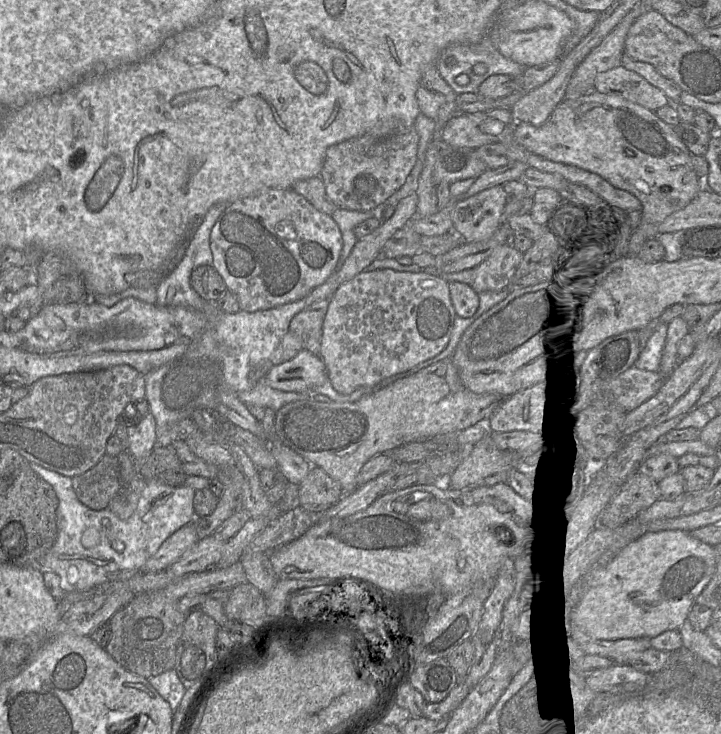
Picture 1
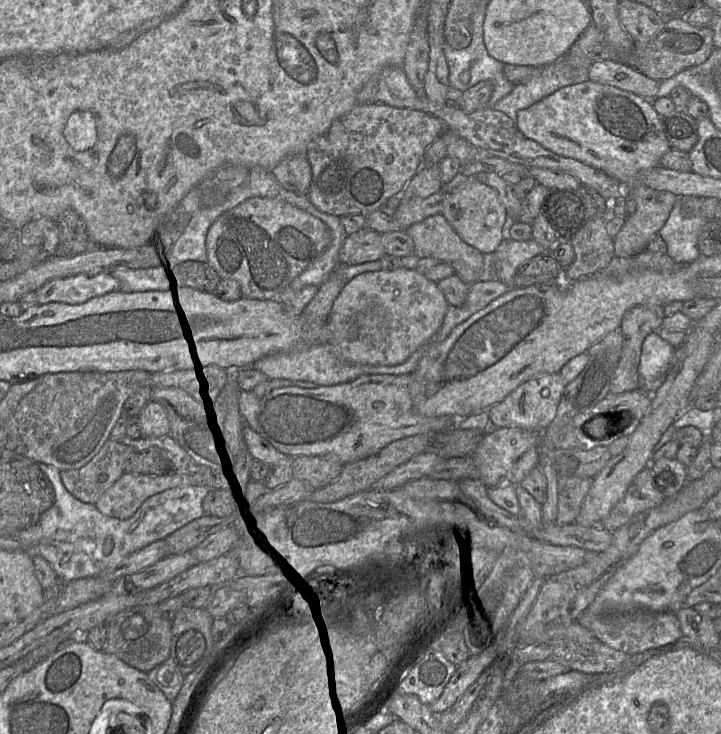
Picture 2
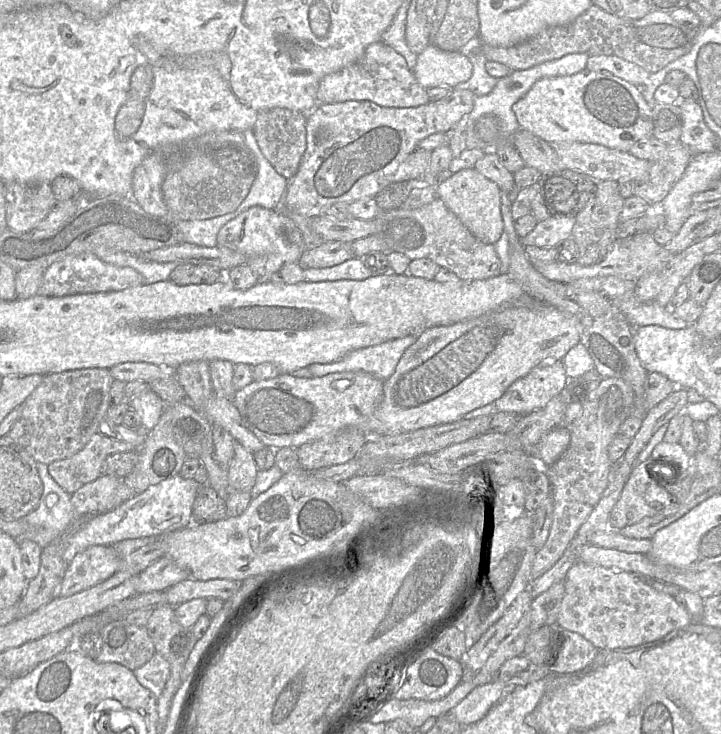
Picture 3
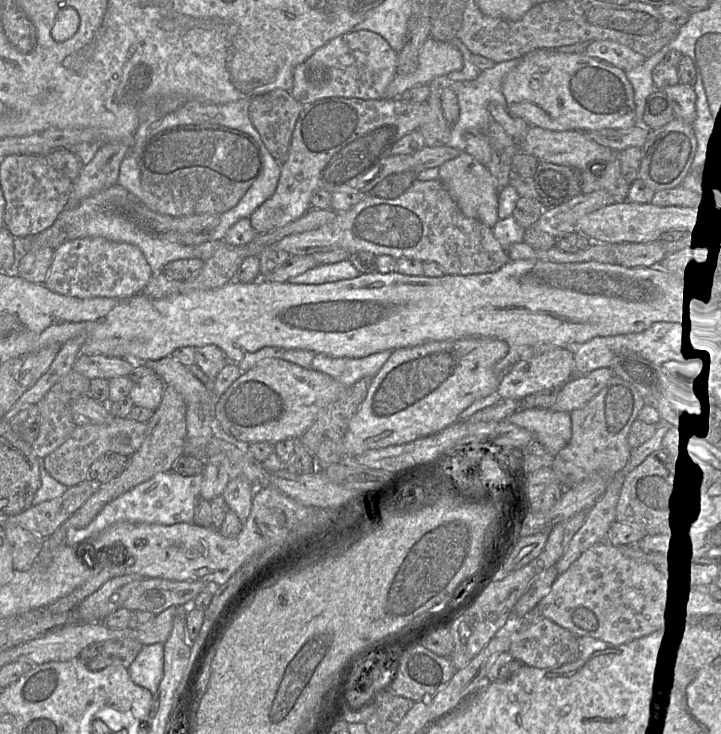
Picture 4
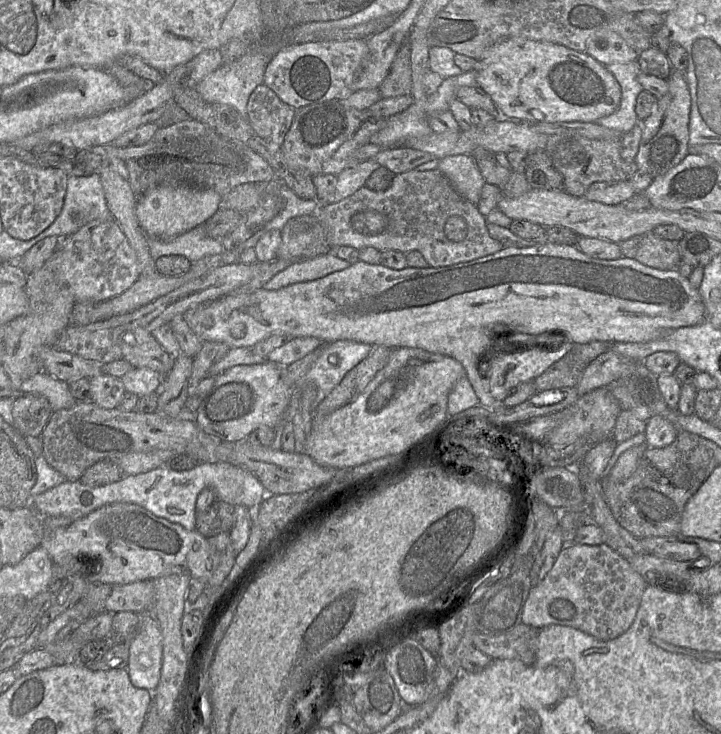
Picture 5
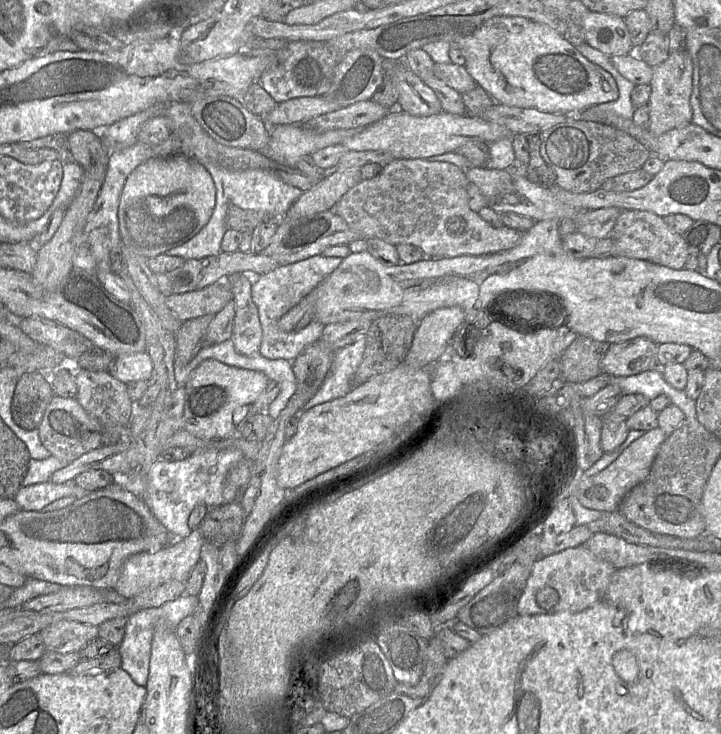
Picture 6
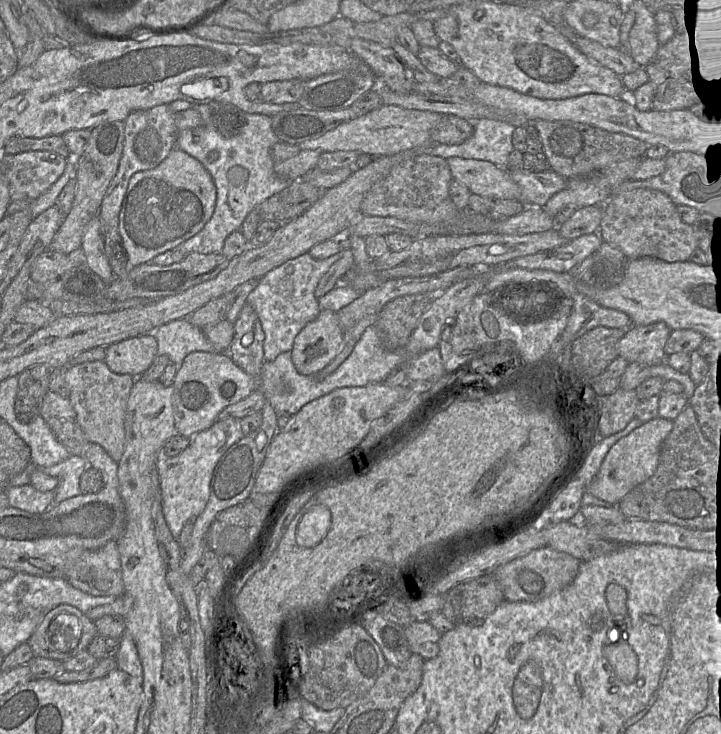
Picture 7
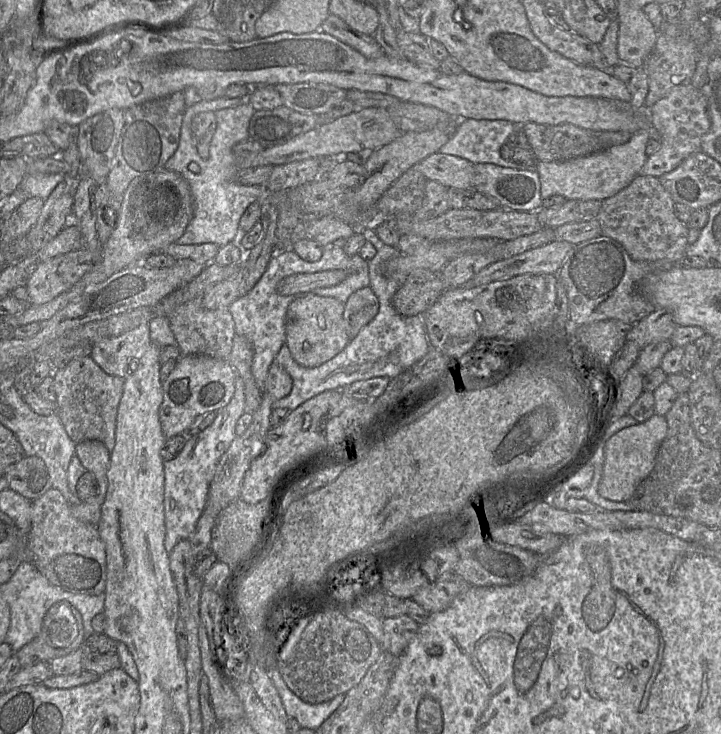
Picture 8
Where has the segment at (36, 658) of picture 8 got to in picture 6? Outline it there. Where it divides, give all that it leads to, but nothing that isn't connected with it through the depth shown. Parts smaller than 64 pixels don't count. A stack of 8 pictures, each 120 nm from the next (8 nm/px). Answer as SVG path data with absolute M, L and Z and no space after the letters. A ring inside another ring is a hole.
M61 620L43 629L41 636L47 652L80 653L92 640L99 637L98 626Z

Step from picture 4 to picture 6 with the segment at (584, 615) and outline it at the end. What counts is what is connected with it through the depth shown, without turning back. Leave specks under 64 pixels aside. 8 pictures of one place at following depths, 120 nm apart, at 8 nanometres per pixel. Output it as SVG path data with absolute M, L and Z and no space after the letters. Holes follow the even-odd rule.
M585 545L567 548L537 560L520 596L518 615L581 612L599 601L616 569L597 558Z

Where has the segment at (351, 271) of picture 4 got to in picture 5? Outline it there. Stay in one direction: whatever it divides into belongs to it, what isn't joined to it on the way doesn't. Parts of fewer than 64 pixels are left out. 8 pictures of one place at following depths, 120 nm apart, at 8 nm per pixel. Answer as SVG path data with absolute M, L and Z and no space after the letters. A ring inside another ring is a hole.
M330 253L309 259L295 260L287 268L268 280L262 288L277 290L291 284L323 278L331 273L348 268L351 264Z

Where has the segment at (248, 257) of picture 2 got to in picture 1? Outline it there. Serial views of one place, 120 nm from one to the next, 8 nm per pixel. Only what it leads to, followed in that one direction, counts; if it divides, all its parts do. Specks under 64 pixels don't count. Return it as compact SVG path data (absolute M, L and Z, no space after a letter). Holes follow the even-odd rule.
M265 189L257 194L247 196L231 203L215 222L210 235L210 248L213 255L213 264L217 272L222 276L228 290L233 292L240 306L246 312L255 312L274 308L286 303L304 298L314 288L323 284L335 271L343 247L342 234L333 218L316 209L306 198L288 189Z

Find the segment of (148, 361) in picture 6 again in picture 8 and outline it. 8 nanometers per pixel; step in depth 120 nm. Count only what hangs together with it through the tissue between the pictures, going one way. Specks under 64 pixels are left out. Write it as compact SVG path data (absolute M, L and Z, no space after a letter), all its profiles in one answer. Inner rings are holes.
M143 323L120 336L94 343L90 356L106 373L125 378L131 371L131 365L136 363L152 344L149 323Z

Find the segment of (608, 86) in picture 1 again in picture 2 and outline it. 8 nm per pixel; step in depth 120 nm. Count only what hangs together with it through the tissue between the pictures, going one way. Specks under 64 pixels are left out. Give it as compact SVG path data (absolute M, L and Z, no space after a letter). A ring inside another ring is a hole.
M611 60L593 63L589 69L589 80L631 92L647 100L657 97L659 84L634 68Z

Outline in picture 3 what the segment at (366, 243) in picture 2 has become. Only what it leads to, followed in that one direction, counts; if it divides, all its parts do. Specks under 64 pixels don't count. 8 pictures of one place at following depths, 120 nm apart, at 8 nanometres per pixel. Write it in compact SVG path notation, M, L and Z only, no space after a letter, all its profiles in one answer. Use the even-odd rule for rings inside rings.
M329 241L319 247L305 250L298 263L303 269L325 268L355 258L350 242Z

